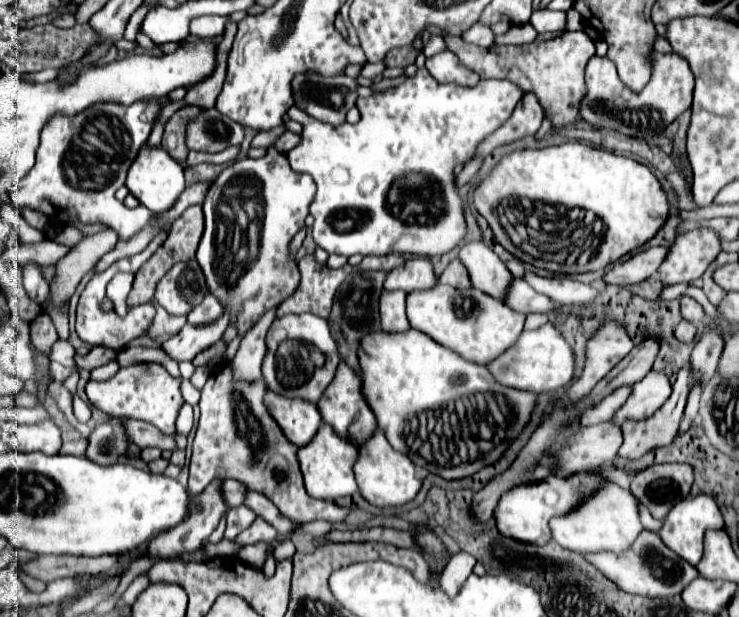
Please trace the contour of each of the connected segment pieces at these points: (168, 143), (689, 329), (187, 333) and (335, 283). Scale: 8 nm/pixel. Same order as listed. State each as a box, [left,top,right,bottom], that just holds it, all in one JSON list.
[[162,106,202,160],[676,320,696,342],[162,312,228,362],[278,254,350,318]]

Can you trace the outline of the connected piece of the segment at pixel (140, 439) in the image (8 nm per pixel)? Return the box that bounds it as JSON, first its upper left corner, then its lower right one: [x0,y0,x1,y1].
[124,420,176,452]

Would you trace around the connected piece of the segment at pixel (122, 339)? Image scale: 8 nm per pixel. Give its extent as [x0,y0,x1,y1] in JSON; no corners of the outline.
[76,234,168,350]

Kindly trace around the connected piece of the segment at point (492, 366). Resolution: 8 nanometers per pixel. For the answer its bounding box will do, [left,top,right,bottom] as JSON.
[486,322,574,394]

